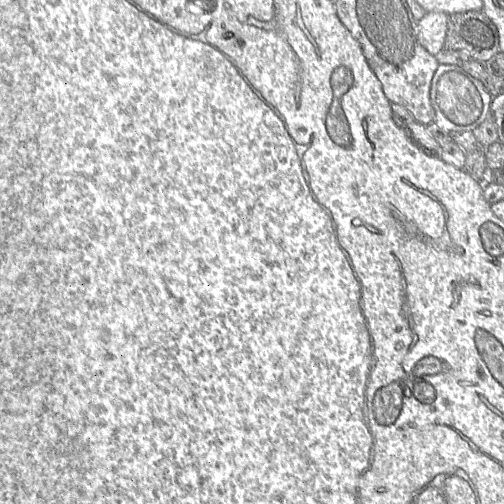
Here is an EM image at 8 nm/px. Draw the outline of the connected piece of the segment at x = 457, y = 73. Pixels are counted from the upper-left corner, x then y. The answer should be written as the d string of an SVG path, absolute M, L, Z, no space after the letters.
M439 64L431 82L430 102L435 113L434 123L440 129L447 133L473 131L491 116L492 100L482 81L461 66Z

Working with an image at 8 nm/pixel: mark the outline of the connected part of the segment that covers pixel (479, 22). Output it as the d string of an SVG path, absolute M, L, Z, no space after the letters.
M483 10L450 14L444 49L466 50L471 59L489 63L500 53L497 27Z

